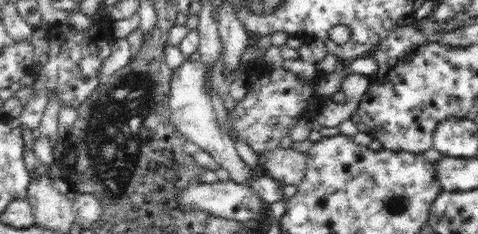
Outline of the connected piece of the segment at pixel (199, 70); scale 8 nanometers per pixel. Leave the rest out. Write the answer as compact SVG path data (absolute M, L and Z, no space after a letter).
M184 57L182 63L172 69L172 73L170 73L170 91L167 97L172 117L171 123L189 141L195 143L201 150L208 151L218 162L218 165L229 173L229 177L233 182L248 186L248 177L252 175L254 169L246 165L238 156L236 145L230 134L219 125L210 100L206 73L206 67L202 62L190 60L189 57Z

